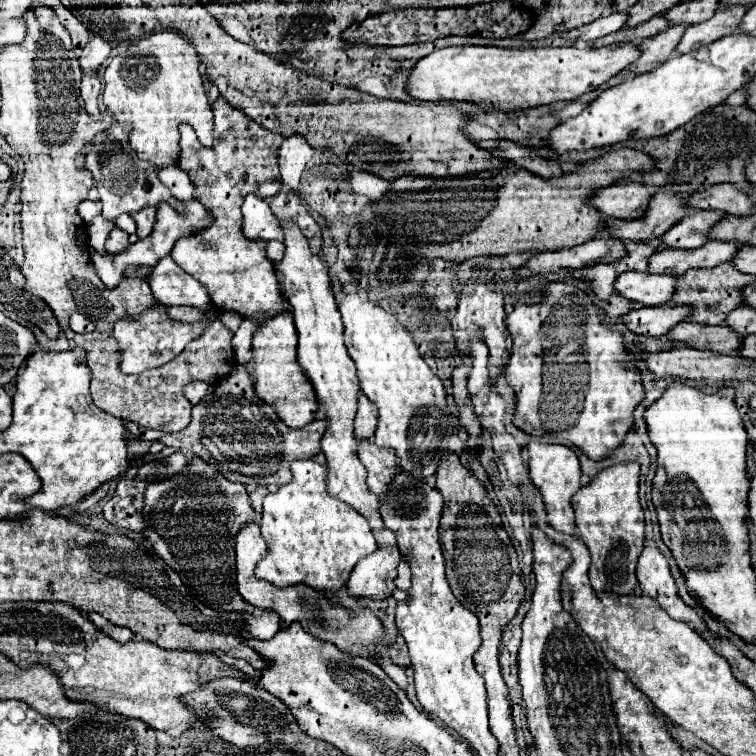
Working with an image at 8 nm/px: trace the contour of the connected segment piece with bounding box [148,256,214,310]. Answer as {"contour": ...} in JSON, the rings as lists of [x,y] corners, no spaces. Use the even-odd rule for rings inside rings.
{"contour":[[[170,256],[162,258],[154,268],[152,268],[152,274],[150,274],[150,280],[148,280],[150,288],[152,288],[152,294],[156,300],[162,300],[164,306],[192,306],[192,308],[200,308],[200,310],[212,310],[212,300],[206,292],[206,288],[192,276],[188,276]]]}

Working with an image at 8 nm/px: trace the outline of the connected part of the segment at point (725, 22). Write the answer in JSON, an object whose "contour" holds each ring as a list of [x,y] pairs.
{"contour":[[[744,6],[722,8],[710,20],[706,20],[702,24],[688,26],[674,52],[676,54],[688,54],[688,52],[698,50],[704,44],[720,40],[722,36],[730,36],[730,34],[738,32],[738,24],[740,24],[744,12],[746,12]]]}

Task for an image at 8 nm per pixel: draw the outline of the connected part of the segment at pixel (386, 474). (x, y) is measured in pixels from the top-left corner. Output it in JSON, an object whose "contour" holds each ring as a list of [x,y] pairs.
{"contour":[[[358,440],[358,458],[368,470],[368,488],[378,496],[386,496],[394,472],[398,472],[396,452],[376,446],[372,440]]]}

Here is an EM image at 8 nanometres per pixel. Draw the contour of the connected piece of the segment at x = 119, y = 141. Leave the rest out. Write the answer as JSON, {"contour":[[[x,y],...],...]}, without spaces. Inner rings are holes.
{"contour":[[[116,120],[108,130],[104,130],[94,138],[92,152],[86,156],[86,166],[94,176],[94,184],[102,200],[102,216],[108,222],[116,222],[116,218],[124,212],[142,210],[146,206],[158,206],[160,202],[168,202],[178,212],[184,210],[184,204],[176,200],[170,194],[170,190],[158,180],[156,170],[150,166],[150,162],[134,156],[128,144],[128,128],[124,124],[118,124]]]}

